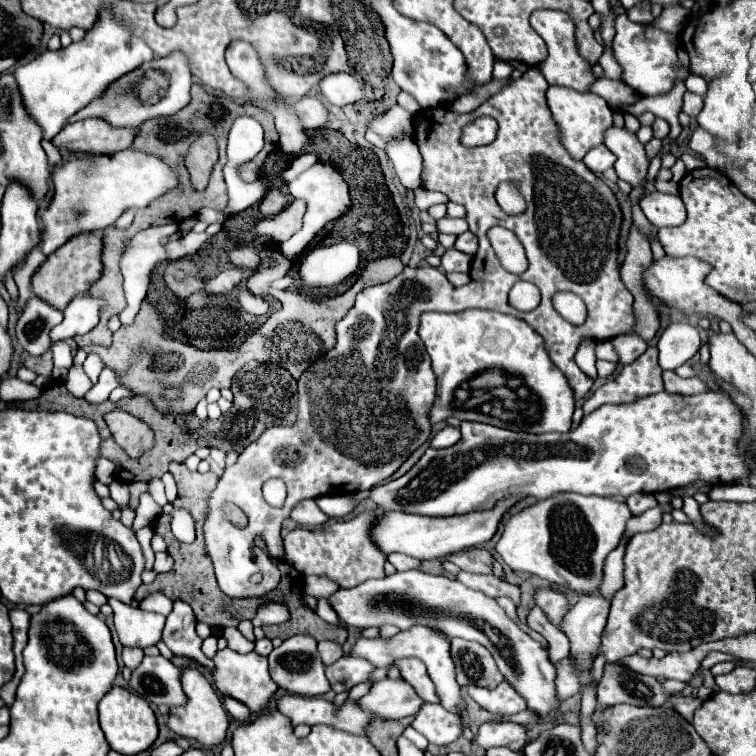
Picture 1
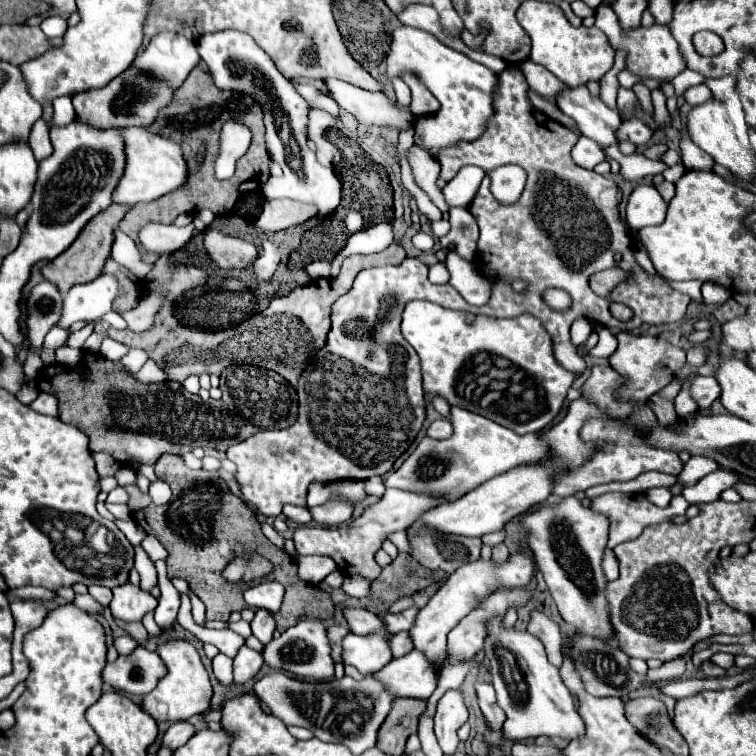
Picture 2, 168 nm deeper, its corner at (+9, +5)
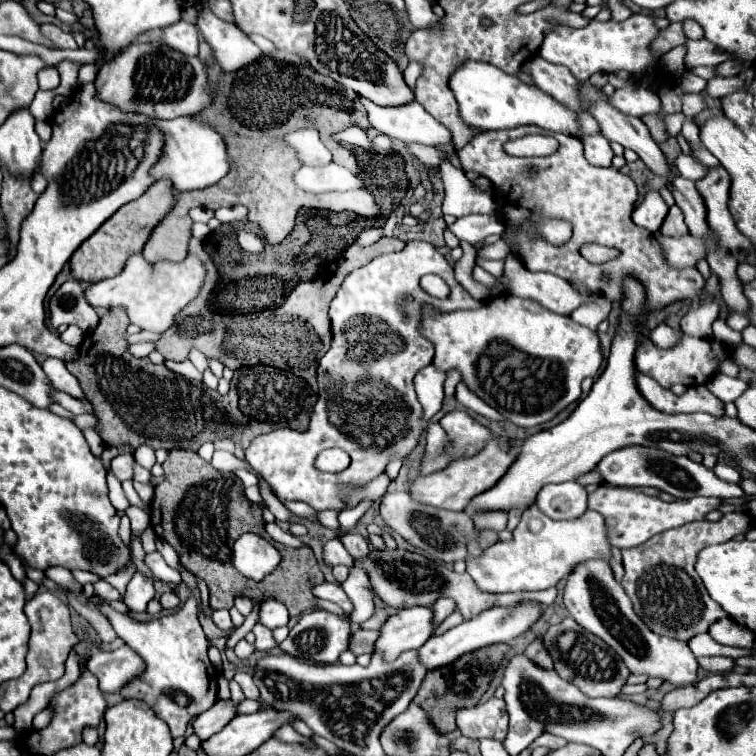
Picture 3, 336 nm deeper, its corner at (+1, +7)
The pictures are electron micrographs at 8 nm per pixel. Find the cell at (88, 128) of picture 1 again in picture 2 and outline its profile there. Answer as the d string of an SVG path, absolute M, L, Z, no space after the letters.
M135 68L125 70L125 74L119 74L111 84L99 90L91 90L89 94L77 94L73 98L73 106L77 112L77 120L91 124L99 130L107 128L129 128L129 126L149 126L157 112L171 102L173 90L169 90L163 82L155 78L147 78L147 74L141 74Z

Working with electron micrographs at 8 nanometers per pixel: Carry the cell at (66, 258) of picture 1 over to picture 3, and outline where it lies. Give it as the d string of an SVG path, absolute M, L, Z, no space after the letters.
M165 178L155 182L139 200L133 200L131 204L119 208L115 216L111 216L111 220L107 220L107 224L103 224L103 228L99 228L99 232L91 236L91 240L83 242L83 248L79 248L79 252L75 252L75 256L71 256L69 260L73 276L81 282L99 282L103 278L117 276L123 270L127 258L143 250L153 228L169 214L173 206L175 206L173 184Z

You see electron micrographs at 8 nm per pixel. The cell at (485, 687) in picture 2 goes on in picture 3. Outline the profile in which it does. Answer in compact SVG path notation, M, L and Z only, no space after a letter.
M489 698L483 704L471 708L459 708L455 712L459 732L473 740L481 738L503 740L507 736L507 720L509 716L505 710L505 702L499 698Z

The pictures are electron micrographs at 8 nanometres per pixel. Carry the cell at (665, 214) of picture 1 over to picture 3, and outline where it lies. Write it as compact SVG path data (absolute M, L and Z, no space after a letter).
M647 192L645 200L635 208L633 222L649 232L657 232L669 212L669 206L663 202L659 192Z

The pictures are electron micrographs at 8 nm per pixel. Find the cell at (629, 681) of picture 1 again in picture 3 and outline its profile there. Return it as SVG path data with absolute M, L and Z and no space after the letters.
M565 618L559 624L549 626L549 630L541 636L541 642L553 658L555 672L563 680L573 682L585 696L613 698L619 694L621 686L631 674L623 664L623 660L607 644L603 644L603 640L581 628L573 618Z

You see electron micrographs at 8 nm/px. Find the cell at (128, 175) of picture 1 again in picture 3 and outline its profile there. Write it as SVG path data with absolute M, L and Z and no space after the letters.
M179 116L175 120L157 120L159 128L163 128L163 134L167 136L167 148L159 164L151 170L155 180L169 178L175 184L177 192L185 190L197 190L207 188L211 184L217 184L227 172L227 144L223 136L217 132L215 126L195 120L195 116Z

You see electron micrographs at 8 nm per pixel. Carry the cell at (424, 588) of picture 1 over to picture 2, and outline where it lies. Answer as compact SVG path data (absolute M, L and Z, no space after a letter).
M491 616L485 620L487 636L485 636L485 658L491 664L491 674L493 674L493 686L497 690L497 702L505 710L507 720L503 724L503 732L507 740L531 740L537 736L549 736L549 738L575 738L583 734L583 720L577 714L575 698L573 694L563 686L559 670L549 664L545 648L541 640L527 630L517 630L513 626L505 626L501 616Z

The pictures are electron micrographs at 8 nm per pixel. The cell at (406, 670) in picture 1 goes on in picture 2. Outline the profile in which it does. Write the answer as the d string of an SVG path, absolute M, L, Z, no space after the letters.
M343 606L343 614L351 626L351 632L367 636L385 630L385 624L381 618L375 616L375 612L369 612L365 608L355 608L355 606Z

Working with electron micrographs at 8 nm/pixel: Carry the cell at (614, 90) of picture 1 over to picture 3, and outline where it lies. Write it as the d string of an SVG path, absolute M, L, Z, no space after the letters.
M671 114L671 116L665 116L663 120L665 120L667 132L669 132L671 136L677 136L677 134L681 132L681 126L683 126L683 122L687 122L687 120L695 122L695 118L689 118L689 116L685 116L685 114Z

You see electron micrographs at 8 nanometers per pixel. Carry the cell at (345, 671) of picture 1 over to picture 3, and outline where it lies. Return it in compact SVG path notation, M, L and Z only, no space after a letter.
M413 606L399 610L381 628L381 636L375 644L377 652L383 652L387 660L395 660L405 650L421 648L431 636L437 624L433 622L433 608Z

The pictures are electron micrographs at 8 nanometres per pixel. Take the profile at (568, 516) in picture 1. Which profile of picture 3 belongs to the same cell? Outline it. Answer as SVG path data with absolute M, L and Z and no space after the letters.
M589 560L589 564L581 564L567 578L565 606L577 624L581 624L587 632L599 636L623 658L631 674L661 678L663 682L669 682L677 688L697 682L699 664L687 642L651 632L645 622L635 614L629 596L625 594L623 586L613 578L609 564L603 564L603 560Z

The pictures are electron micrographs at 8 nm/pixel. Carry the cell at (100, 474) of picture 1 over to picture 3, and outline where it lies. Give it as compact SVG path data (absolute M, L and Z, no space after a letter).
M140 482L133 483L135 490L144 503L150 503L154 497L154 486Z

